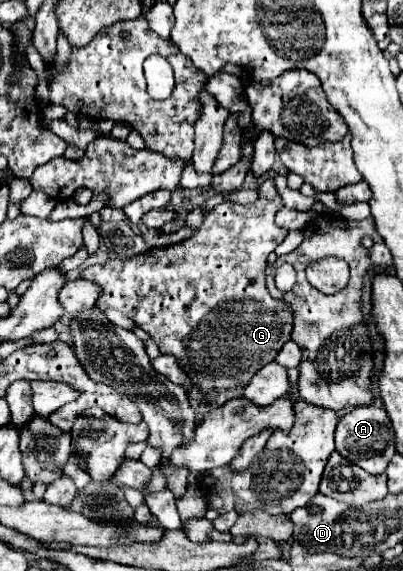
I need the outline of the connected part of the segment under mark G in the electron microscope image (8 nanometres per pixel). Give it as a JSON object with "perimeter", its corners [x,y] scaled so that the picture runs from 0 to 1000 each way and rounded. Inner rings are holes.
{"perimeter":[[[675,313],[655,317],[645,327],[640,327],[640,349],[620,359],[600,359],[600,356],[576,356],[576,352],[551,352],[546,359],[536,359],[516,380],[506,384],[501,398],[481,408],[476,419],[467,419],[462,426],[452,426],[452,433],[442,436],[442,429],[417,429],[417,433],[392,433],[392,436],[367,436],[362,443],[352,447],[337,447],[328,454],[273,454],[263,457],[258,464],[228,464],[218,468],[203,485],[208,489],[223,489],[243,499],[258,503],[253,510],[253,524],[243,527],[243,538],[258,545],[258,541],[293,541],[303,545],[313,555],[333,559],[342,573],[352,573],[357,580],[367,580],[382,594],[382,601],[397,608],[402,618],[422,618],[432,622],[452,646],[471,657],[471,671],[476,674],[491,674],[511,685],[511,699],[531,699],[531,706],[561,706],[566,699],[581,699],[581,695],[596,695],[600,692],[600,678],[610,678],[610,671],[620,667],[620,660],[650,646],[660,636],[680,632],[680,622],[700,611],[700,604],[710,597],[720,597],[720,545],[710,545],[710,534],[705,531],[690,531],[685,524],[670,520],[665,506],[660,506],[660,457],[665,457],[665,443],[675,443],[710,415],[710,405],[695,401],[685,391],[680,391],[680,377],[685,370],[700,366],[700,349],[695,342],[685,338],[680,331],[680,320]]]}

